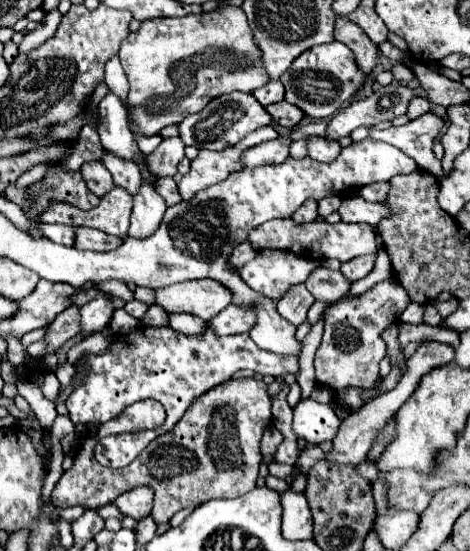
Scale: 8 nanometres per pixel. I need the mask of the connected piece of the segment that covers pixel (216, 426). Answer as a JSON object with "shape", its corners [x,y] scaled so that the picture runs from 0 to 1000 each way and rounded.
{"shape":[[[494,686],[485,693],[472,693],[468,701],[455,701],[438,715],[421,719],[421,726],[409,730],[409,737],[400,737],[396,751],[370,773],[370,780],[328,795],[328,802],[319,802],[319,809],[311,809],[311,817],[302,817],[302,824],[260,853],[234,853],[209,842],[200,829],[200,811],[209,793],[174,791],[166,799],[166,817],[153,849],[132,860],[119,886],[111,889],[111,915],[123,922],[149,922],[149,918],[213,922],[221,915],[243,911],[255,897],[264,897],[277,886],[319,882],[332,893],[323,940],[340,951],[340,947],[362,947],[362,940],[387,922],[434,915],[451,904],[506,904],[545,882],[549,842],[557,835],[553,795],[562,780],[579,770],[574,737],[579,726],[566,715],[566,697],[553,686],[511,686],[511,690]]]}

